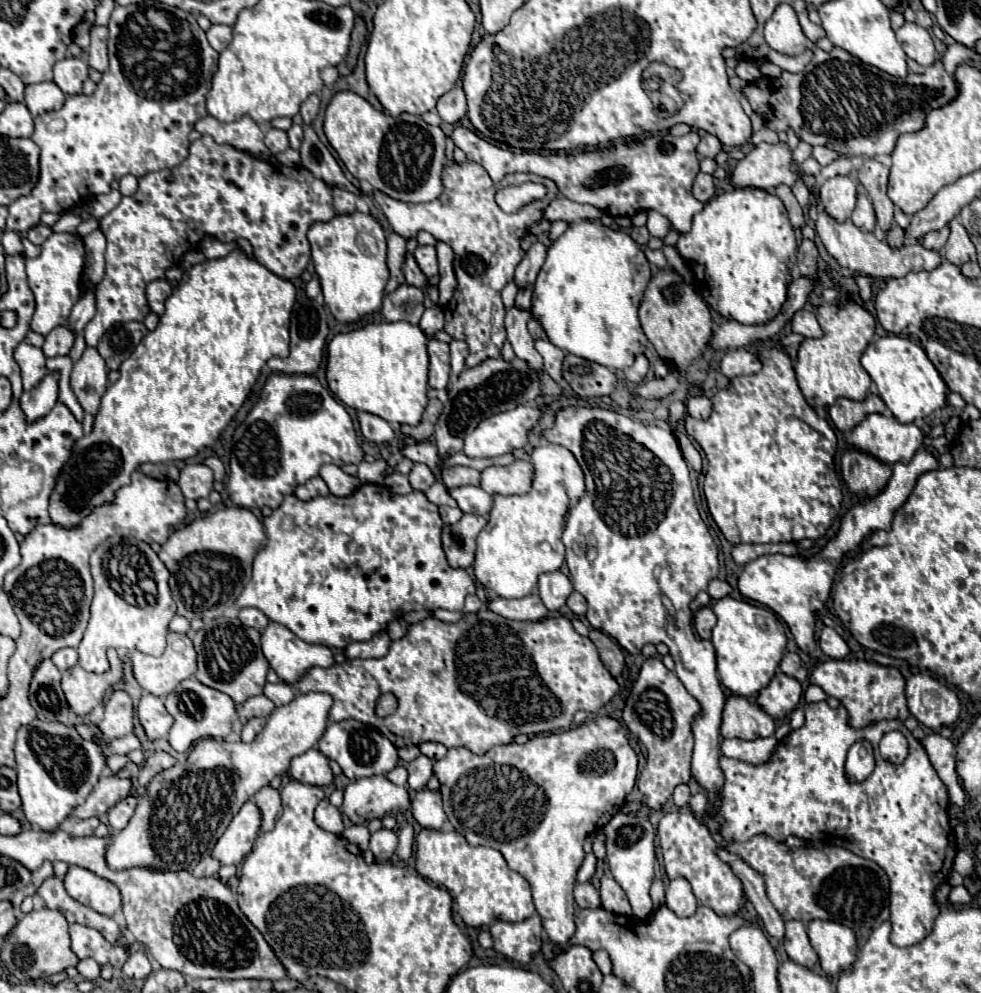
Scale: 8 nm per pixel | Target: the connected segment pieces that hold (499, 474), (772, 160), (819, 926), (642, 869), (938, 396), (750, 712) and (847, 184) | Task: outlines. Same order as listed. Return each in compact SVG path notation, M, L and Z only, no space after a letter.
M515 461L507 467L487 467L481 473L481 489L493 495L525 495L531 491L533 465L529 461Z
M779 141L777 145L771 143L759 143L757 147L751 149L751 153L745 155L745 159L741 159L731 175L733 185L739 187L757 187L757 189L765 189L765 191L773 191L777 185L787 185L793 187L797 181L803 181L805 187L815 195L817 193L817 179L815 175L807 175L803 173L803 169L799 167L799 163L795 163L793 155L791 155L791 147L783 141Z
M811 921L807 925L811 947L819 955L821 969L833 977L849 969L857 959L857 941L853 929L835 921Z
M613 815L613 821L603 827L607 835L607 865L613 869L615 881L623 887L633 907L633 917L647 919L653 913L653 903L649 897L649 887L653 883L653 867L655 867L655 829L647 817L639 815Z
M897 335L877 339L863 353L861 365L877 385L879 397L885 401L893 417L901 423L913 423L915 419L923 419L931 415L935 409L945 405L947 399L945 381L939 377L935 365L929 361L925 351L919 345L911 343L909 339Z
M729 697L723 713L721 735L725 739L759 739L775 733L775 721L745 697Z
M837 175L825 179L819 187L819 193L823 207L831 217L835 217L837 221L845 221L851 217L857 203L857 183L853 181L853 177Z

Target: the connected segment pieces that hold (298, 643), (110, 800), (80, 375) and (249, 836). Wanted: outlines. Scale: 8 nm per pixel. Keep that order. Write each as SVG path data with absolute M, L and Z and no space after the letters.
M269 621L263 629L261 645L271 669L285 683L299 681L313 667L331 667L335 663L329 647L309 645L275 621Z
M103 775L95 789L89 793L87 801L83 805L79 805L71 817L81 817L81 819L89 819L89 817L101 817L107 813L107 809L111 809L117 801L125 799L131 791L131 781L129 779L121 779L115 775Z
M87 347L83 357L73 365L71 389L87 413L97 413L101 393L107 389L107 367L97 349Z
M247 801L241 811L233 817L227 831L219 837L213 857L221 865L237 865L251 849L257 839L257 829L261 825L261 813L257 813L257 805Z

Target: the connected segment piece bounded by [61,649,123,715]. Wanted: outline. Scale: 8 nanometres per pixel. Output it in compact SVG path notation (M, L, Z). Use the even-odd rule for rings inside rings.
M109 649L107 653L109 663L111 663L111 671L97 675L97 673L89 673L85 669L81 669L79 665L75 665L73 669L67 669L63 673L63 693L67 697L67 703L71 705L71 709L77 715L87 715L91 713L95 707L103 705L105 695L111 687L115 687L119 683L119 679L123 677L123 663L117 655L115 649Z

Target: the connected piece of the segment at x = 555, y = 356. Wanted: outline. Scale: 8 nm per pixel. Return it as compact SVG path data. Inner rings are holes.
M541 339L535 341L535 349L541 353L541 357L545 361L545 373L549 373L549 377L553 381L561 383L563 381L563 377L561 377L561 363L563 363L565 353L559 347L555 347L553 343L541 341Z

